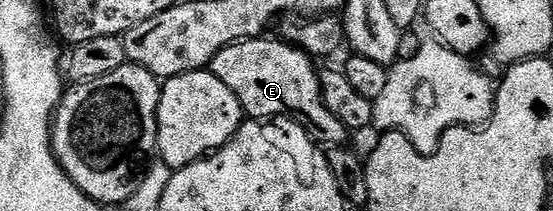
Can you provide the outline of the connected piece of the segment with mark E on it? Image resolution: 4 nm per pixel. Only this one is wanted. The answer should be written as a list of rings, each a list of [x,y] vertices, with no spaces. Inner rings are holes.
[[[266,39],[242,40],[239,44],[224,46],[220,54],[212,58],[208,71],[220,78],[220,82],[224,82],[224,86],[228,86],[232,94],[236,94],[247,117],[256,120],[295,120],[319,145],[345,145],[348,129],[324,104],[322,81],[319,69],[314,69],[315,61],[307,52],[285,39]]]

